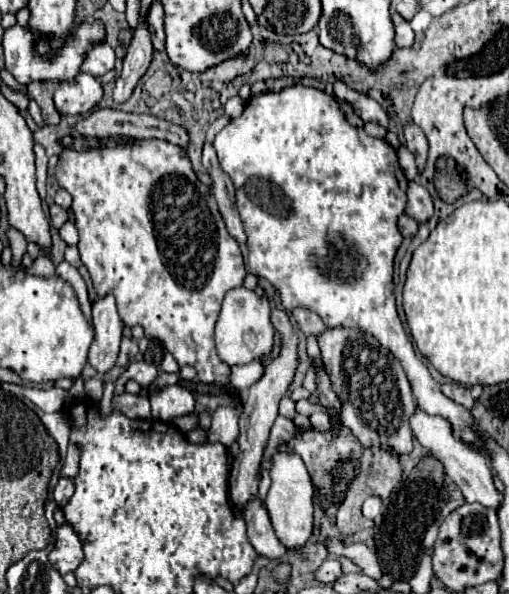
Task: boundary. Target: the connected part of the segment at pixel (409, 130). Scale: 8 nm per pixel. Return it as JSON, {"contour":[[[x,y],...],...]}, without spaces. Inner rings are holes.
{"contour":[[[408,123],[404,127],[404,139],[406,139],[406,147],[416,155],[418,169],[422,171],[428,157],[428,141],[426,141],[424,131],[420,131],[420,127],[416,127],[414,123]]]}

